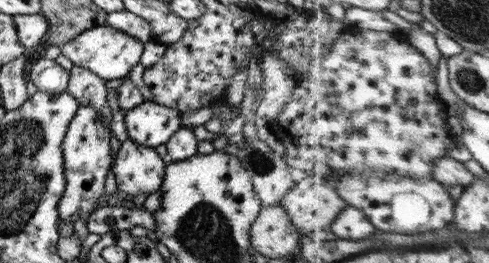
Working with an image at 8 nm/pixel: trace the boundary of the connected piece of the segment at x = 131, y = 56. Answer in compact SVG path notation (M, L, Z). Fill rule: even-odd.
M104 24L80 32L79 35L62 44L59 50L61 56L65 56L67 60L72 62L72 66L85 68L106 82L113 79L121 79L128 75L129 70L137 62L140 62L142 44L143 42L140 40Z

